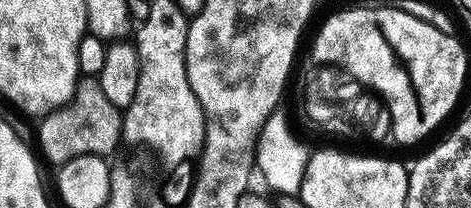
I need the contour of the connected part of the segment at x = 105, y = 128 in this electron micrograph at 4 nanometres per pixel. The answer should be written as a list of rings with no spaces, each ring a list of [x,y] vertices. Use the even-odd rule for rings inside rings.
[[[81,76],[69,101],[62,108],[56,108],[40,117],[36,147],[39,152],[41,147],[40,155],[45,155],[53,166],[60,166],[71,162],[71,158],[84,156],[109,158],[116,150],[117,143],[122,143],[122,119],[122,109],[117,108],[115,102],[109,101],[100,79],[95,76]]]

